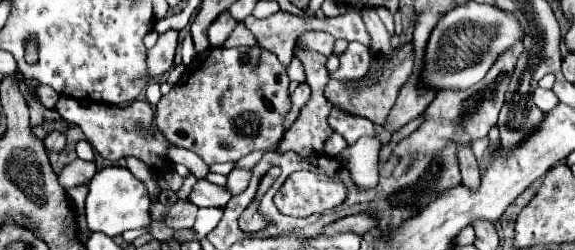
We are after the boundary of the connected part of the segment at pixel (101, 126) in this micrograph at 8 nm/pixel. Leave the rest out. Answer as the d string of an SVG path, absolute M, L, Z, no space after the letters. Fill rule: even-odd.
M60 97L56 101L54 107L62 119L66 119L68 123L76 123L84 135L88 137L88 141L92 143L92 147L96 149L96 153L112 163L116 163L122 157L136 157L140 161L144 161L146 165L154 167L156 171L168 171L170 169L170 159L168 159L168 149L172 147L172 143L162 135L162 131L156 129L154 125L154 111L152 105L148 101L134 101L130 107L120 109L120 107L110 107L106 103L88 103L86 107L82 107L76 99L72 97ZM140 127L146 127L152 133L152 137L144 137L140 135Z

